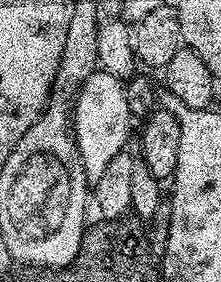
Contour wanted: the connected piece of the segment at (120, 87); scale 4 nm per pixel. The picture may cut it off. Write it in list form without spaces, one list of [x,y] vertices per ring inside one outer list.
[[[101,69],[93,72],[89,81],[79,90],[79,96],[75,99],[73,112],[73,134],[75,144],[79,146],[79,152],[83,154],[83,163],[95,161],[93,153],[99,153],[105,157],[117,157],[123,155],[127,140],[132,138],[131,123],[133,116],[127,100],[127,89],[124,80],[113,77],[113,73],[105,73]]]

